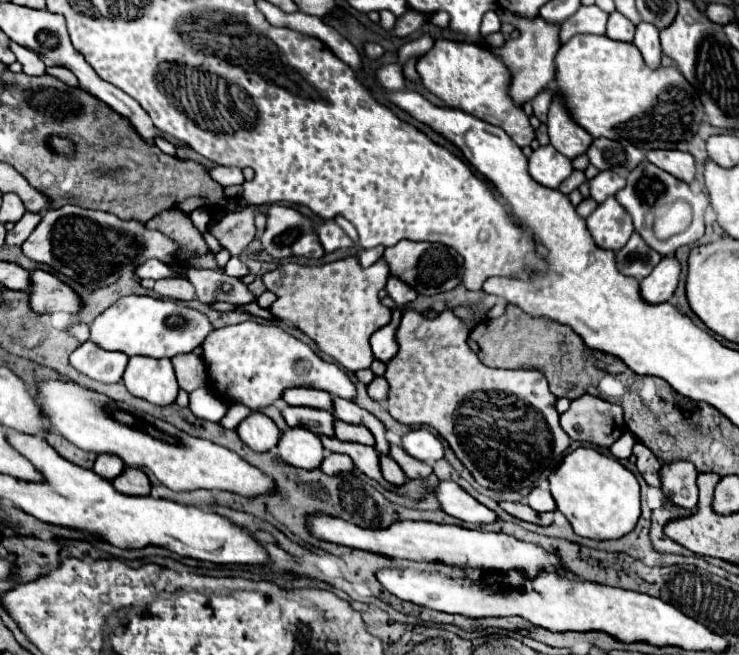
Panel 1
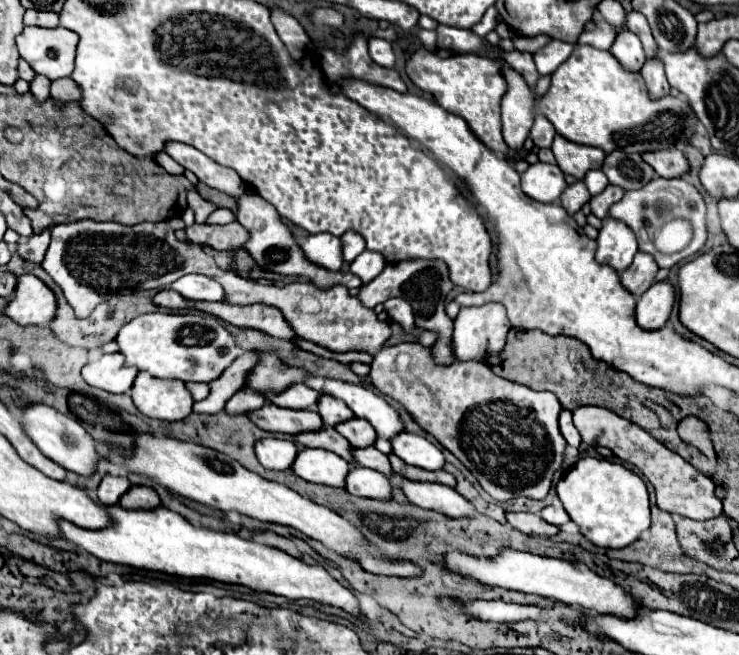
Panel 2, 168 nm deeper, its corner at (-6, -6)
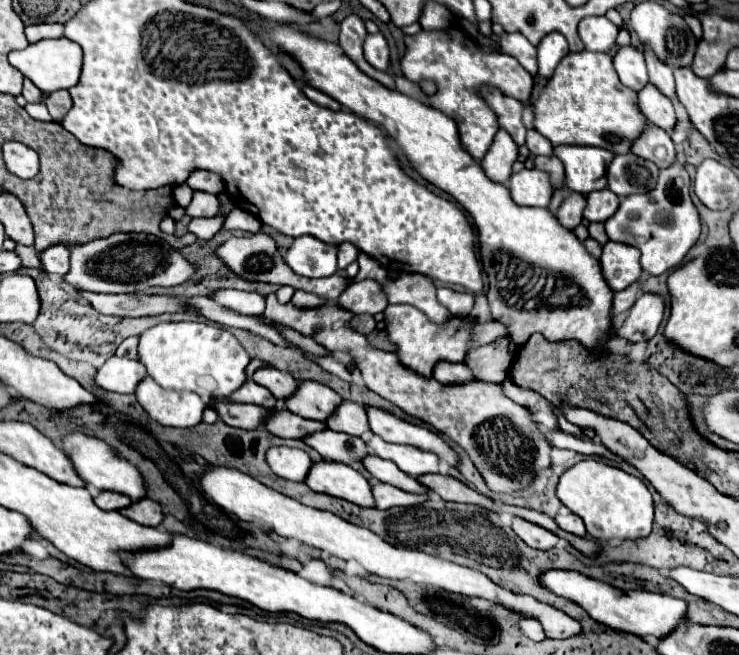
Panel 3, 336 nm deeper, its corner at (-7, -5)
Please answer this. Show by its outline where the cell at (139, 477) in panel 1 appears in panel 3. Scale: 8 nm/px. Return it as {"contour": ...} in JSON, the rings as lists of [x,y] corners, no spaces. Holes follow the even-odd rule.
{"contour":[[[142,498],[136,504],[120,510],[122,516],[142,524],[142,526],[160,526],[164,520],[164,512],[162,506],[158,502],[152,502],[150,498]]]}

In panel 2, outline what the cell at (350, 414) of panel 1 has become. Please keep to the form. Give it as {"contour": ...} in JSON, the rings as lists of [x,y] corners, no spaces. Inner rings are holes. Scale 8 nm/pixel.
{"contour":[[[321,395],[317,411],[323,417],[323,423],[329,427],[337,425],[339,421],[349,421],[351,417],[355,417],[355,413],[351,413],[351,409],[343,401],[335,401],[335,397],[329,395]]]}

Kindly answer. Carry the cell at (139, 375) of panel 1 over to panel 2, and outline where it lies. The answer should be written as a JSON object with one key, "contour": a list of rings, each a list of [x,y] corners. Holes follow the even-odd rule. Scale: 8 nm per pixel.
{"contour":[[[143,371],[135,377],[131,397],[143,415],[163,421],[185,419],[193,407],[191,393],[185,389],[183,381],[155,379]]]}

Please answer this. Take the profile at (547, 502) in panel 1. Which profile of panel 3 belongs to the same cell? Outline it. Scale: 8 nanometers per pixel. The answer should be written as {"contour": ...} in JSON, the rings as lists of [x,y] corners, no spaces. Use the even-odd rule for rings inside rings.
{"contour":[[[562,510],[558,516],[556,516],[556,522],[562,530],[570,532],[570,534],[576,534],[576,536],[584,536],[586,534],[586,528],[584,528],[584,522],[580,516],[572,514],[570,510]]]}

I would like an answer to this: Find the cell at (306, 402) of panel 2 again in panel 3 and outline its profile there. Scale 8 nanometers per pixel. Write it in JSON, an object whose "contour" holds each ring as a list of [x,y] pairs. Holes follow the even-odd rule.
{"contour":[[[272,366],[258,368],[252,378],[254,378],[256,384],[268,388],[278,400],[286,400],[286,398],[288,398],[290,394],[294,394],[296,388],[298,388],[298,382],[296,382],[292,376],[280,372],[280,370],[272,368]]]}

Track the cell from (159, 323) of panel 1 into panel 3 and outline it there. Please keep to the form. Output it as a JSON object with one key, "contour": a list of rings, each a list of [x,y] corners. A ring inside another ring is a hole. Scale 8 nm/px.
{"contour":[[[164,322],[146,330],[140,338],[140,362],[146,366],[162,388],[190,390],[202,396],[204,402],[210,398],[228,398],[242,384],[250,382],[246,366],[250,356],[242,344],[224,328],[208,326],[202,322]]]}

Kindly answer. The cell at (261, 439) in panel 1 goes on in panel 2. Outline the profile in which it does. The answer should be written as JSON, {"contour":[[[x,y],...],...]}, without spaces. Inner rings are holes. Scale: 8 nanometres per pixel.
{"contour":[[[265,437],[259,439],[255,443],[255,453],[261,465],[265,465],[267,469],[289,469],[295,455],[297,455],[297,447],[293,441],[287,439],[277,439],[277,437]]]}

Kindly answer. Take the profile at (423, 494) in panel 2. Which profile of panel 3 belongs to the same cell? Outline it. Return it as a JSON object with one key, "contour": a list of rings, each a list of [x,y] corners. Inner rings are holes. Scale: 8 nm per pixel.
{"contour":[[[368,454],[360,460],[360,466],[366,468],[376,480],[380,482],[388,482],[404,492],[428,492],[428,488],[420,486],[418,480],[414,480],[412,476],[406,476],[404,472],[400,472],[400,468],[396,468],[396,464],[392,464],[390,460],[380,460],[374,454]]]}

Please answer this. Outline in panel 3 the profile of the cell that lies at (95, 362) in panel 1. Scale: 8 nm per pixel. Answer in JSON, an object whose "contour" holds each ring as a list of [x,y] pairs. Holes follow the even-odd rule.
{"contour":[[[112,356],[96,374],[96,384],[110,392],[120,394],[134,394],[140,380],[146,378],[144,364],[130,360],[130,358],[118,358]]]}

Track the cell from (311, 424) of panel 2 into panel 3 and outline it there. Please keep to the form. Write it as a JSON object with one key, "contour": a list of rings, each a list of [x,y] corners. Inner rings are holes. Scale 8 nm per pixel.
{"contour":[[[222,400],[212,402],[212,408],[218,412],[218,416],[222,418],[222,422],[226,422],[228,426],[234,426],[234,428],[244,428],[244,430],[260,428],[262,422],[264,422],[264,418],[270,412],[270,410],[260,408],[256,404],[222,402]]]}

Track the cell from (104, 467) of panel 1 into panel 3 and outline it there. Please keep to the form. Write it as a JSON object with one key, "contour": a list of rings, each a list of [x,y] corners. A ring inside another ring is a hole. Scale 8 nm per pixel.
{"contour":[[[100,492],[94,498],[94,502],[100,510],[122,510],[122,508],[128,508],[128,504],[132,504],[128,496],[116,494],[116,492]]]}

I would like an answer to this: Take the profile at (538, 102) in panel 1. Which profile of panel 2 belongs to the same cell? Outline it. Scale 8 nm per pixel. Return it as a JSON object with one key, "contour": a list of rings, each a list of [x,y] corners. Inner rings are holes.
{"contour":[[[535,115],[535,123],[531,127],[533,143],[537,147],[551,147],[553,135],[555,135],[555,127],[543,115]]]}

